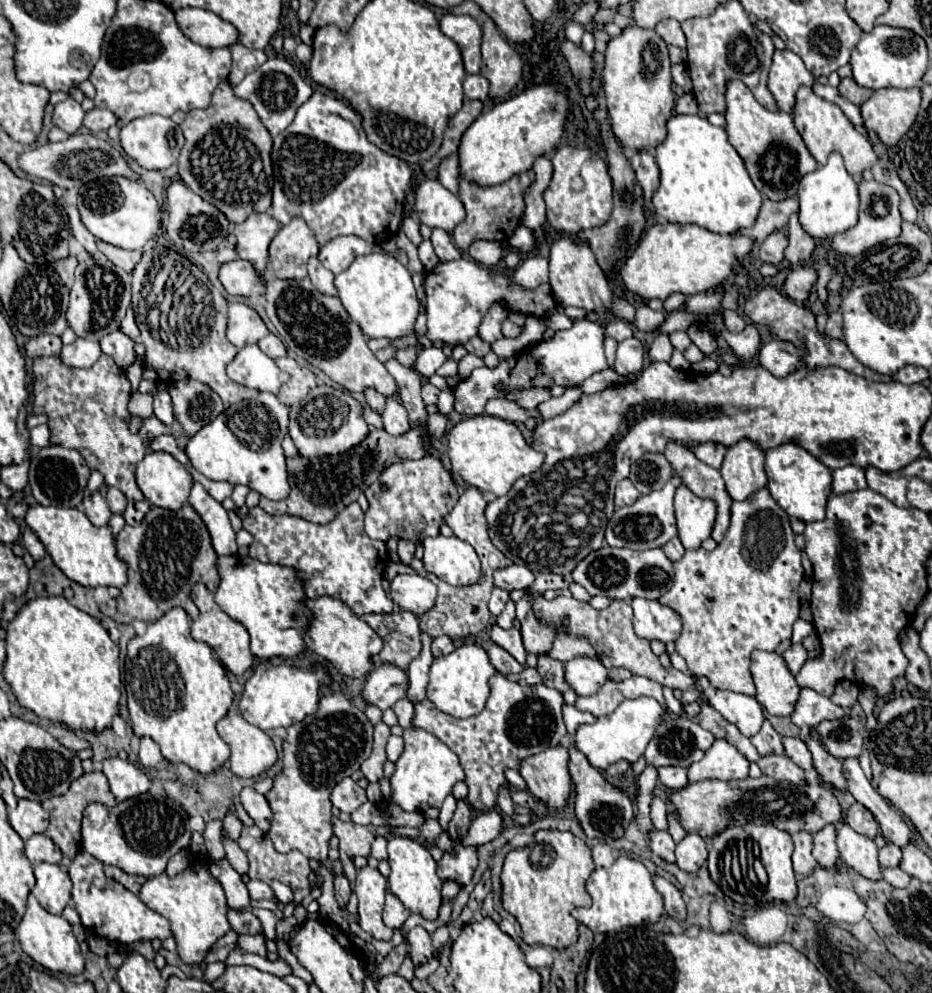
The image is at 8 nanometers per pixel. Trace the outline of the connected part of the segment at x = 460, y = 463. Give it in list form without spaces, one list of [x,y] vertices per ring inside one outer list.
[[[491,415],[461,419],[447,431],[447,441],[453,473],[461,475],[467,485],[477,487],[481,491],[489,491],[495,497],[505,495],[519,477],[537,471],[545,459],[543,453],[531,449],[525,443],[515,423]]]

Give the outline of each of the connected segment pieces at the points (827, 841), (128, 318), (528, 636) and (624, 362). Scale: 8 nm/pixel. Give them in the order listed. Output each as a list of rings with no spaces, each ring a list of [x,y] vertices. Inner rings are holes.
[[[825,825],[819,833],[815,833],[813,845],[813,857],[817,859],[817,863],[827,869],[835,867],[839,857],[839,849],[835,843],[835,825]]]
[[[129,309],[127,315],[125,315],[125,319],[121,321],[121,331],[123,331],[125,335],[129,335],[131,339],[137,339],[137,337],[139,337],[139,329],[137,329],[137,325],[135,325],[133,309]]]
[[[529,613],[527,619],[521,623],[521,635],[523,635],[525,651],[533,655],[547,655],[555,641],[555,631],[539,623],[533,617],[533,613]]]
[[[629,337],[625,341],[619,343],[617,347],[617,357],[615,357],[615,371],[623,377],[629,377],[629,375],[635,375],[641,371],[643,367],[643,345],[639,339],[635,337]]]

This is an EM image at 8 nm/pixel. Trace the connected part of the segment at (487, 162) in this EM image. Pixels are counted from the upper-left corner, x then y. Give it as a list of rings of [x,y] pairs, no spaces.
[[[557,73],[553,75],[555,79],[551,85],[525,89],[521,95],[495,105],[487,113],[481,113],[473,125],[469,125],[457,149],[459,175],[463,179],[481,187],[501,185],[509,181],[509,177],[529,171],[535,157],[547,155],[559,143],[569,103],[567,97],[557,93]]]

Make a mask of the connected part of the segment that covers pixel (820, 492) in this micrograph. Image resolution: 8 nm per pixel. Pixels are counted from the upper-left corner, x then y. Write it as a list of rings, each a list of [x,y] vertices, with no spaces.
[[[785,443],[765,453],[765,473],[767,473],[767,489],[771,497],[787,511],[789,517],[795,517],[803,523],[821,521],[825,517],[825,505],[831,495],[831,471],[809,455],[803,447],[795,443]]]

